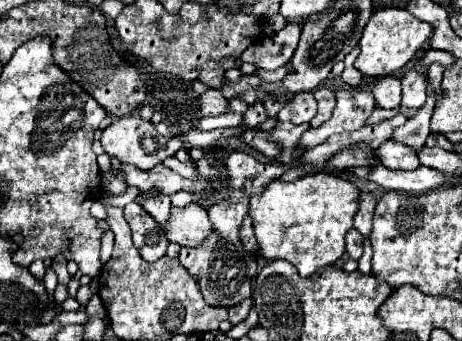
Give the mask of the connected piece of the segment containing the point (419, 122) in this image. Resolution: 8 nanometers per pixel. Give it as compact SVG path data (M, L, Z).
M428 79L426 93L427 99L424 107L418 109L416 115L412 119L408 119L404 127L396 129L396 141L410 145L416 151L418 151L418 145L424 145L426 137L430 135L430 117L432 117L432 111L434 111L436 104L436 96Z

